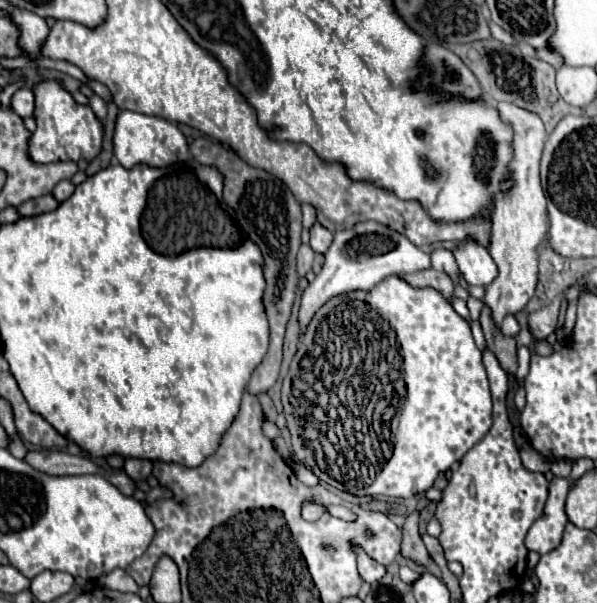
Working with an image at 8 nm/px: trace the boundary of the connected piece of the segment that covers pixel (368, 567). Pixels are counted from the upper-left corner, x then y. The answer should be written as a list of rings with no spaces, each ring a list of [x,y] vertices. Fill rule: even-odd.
[[[354,545],[353,549],[355,553],[358,553],[358,573],[360,573],[360,577],[364,581],[376,583],[376,581],[380,581],[386,575],[386,567],[384,565],[378,565],[370,557],[366,557],[366,553],[359,553],[363,551],[359,545]]]

